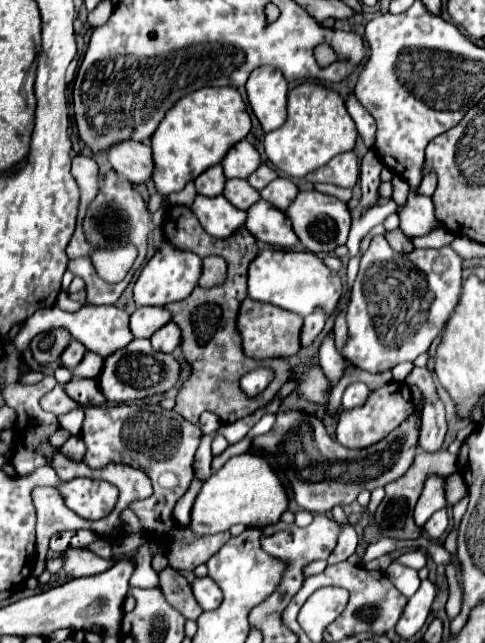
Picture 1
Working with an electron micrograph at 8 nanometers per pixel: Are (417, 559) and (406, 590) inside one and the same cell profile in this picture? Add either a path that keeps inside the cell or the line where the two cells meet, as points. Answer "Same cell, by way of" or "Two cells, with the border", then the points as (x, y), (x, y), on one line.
Two cells, with the border (396, 560), (398, 563), (401, 563), (402, 565), (409, 567), (410, 569), (415, 569), (419, 571)

